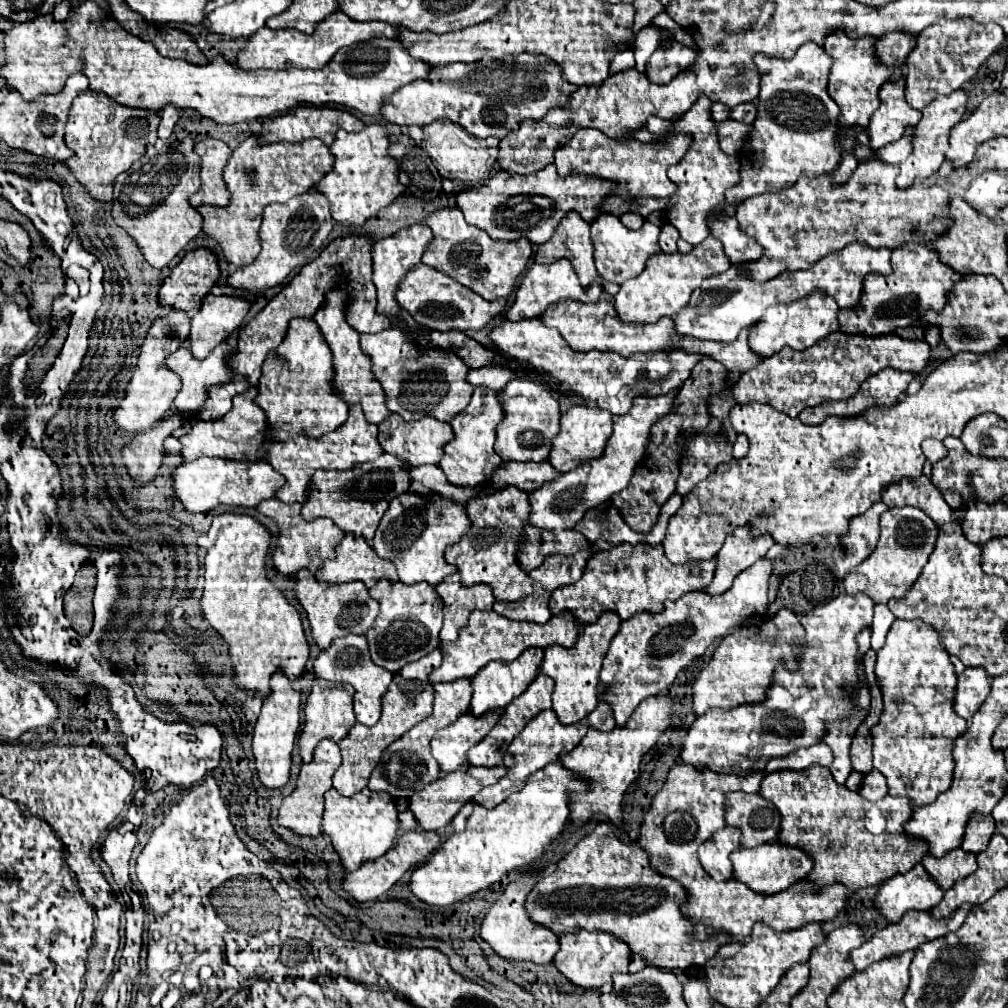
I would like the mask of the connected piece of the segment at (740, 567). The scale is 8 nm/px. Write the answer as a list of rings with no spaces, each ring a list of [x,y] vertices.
[[[741,526],[727,534],[723,548],[717,552],[715,578],[707,592],[709,594],[727,592],[735,576],[753,566],[759,558],[763,558],[773,544],[775,540],[771,538],[771,534],[761,534],[755,538],[751,534],[751,526]]]

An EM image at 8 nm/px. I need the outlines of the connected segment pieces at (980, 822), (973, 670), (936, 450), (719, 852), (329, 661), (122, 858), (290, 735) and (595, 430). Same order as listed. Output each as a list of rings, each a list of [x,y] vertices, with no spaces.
[[[975,812],[965,826],[965,836],[963,836],[961,848],[967,852],[973,852],[973,854],[979,854],[983,848],[987,848],[987,842],[993,836],[993,832],[995,832],[993,818],[985,818],[983,814]]]
[[[979,666],[965,668],[963,674],[959,674],[957,694],[955,694],[955,712],[969,720],[975,710],[985,702],[989,694],[989,676],[987,672],[979,670]]]
[[[925,440],[925,456],[929,462],[937,462],[941,460],[941,456],[945,456],[945,446],[939,440]]]
[[[725,826],[717,830],[707,842],[699,846],[699,862],[709,876],[717,882],[733,880],[733,866],[731,866],[731,852],[739,848],[739,830],[735,826]]]
[[[349,634],[345,638],[337,638],[327,650],[323,650],[317,660],[315,660],[315,676],[323,678],[327,682],[339,684],[351,684],[355,688],[355,718],[357,722],[365,724],[365,726],[373,726],[379,720],[379,710],[383,708],[383,694],[387,692],[387,686],[391,684],[393,674],[389,670],[383,670],[381,666],[375,666],[371,662],[371,654],[369,654],[369,646],[367,646],[367,638],[365,636],[355,636]]]
[[[113,829],[109,833],[109,848],[101,848],[101,856],[103,856],[103,860],[111,866],[113,878],[115,878],[115,882],[119,884],[122,896],[128,907],[131,904],[131,900],[127,890],[123,890],[123,888],[125,888],[127,882],[130,882],[129,860],[136,846],[135,833],[136,832],[131,831],[120,834],[117,830]]]
[[[273,674],[271,678],[271,694],[263,700],[261,714],[255,724],[253,734],[253,754],[257,760],[259,780],[267,788],[279,788],[289,782],[291,770],[291,750],[301,726],[301,692],[295,690],[293,682],[283,674]]]
[[[577,404],[577,406],[569,408],[561,416],[561,430],[553,438],[549,462],[559,472],[571,472],[577,466],[581,466],[583,462],[599,458],[599,454],[603,454],[603,446],[607,444],[607,438],[611,436],[611,430],[613,430],[613,414],[607,414],[607,410],[591,408],[585,404]]]

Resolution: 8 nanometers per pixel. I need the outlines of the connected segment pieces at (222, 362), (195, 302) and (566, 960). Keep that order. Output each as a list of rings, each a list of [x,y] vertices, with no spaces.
[[[227,340],[227,342],[219,344],[219,346],[217,346],[207,358],[203,358],[203,360],[197,360],[197,358],[191,354],[191,350],[187,350],[187,348],[179,348],[177,352],[169,354],[169,356],[167,356],[167,368],[173,370],[175,374],[179,374],[179,376],[181,376],[181,382],[183,382],[183,388],[181,388],[179,394],[177,394],[175,406],[177,406],[179,410],[189,410],[189,412],[201,410],[203,402],[207,400],[207,388],[219,386],[219,384],[227,384],[227,382],[233,380],[233,370],[229,368],[229,354],[235,352],[235,350],[237,350],[237,348]]]
[[[195,248],[163,280],[159,300],[167,306],[195,312],[219,278],[219,258],[209,248]]]
[[[577,930],[575,934],[563,934],[559,942],[561,942],[561,950],[555,954],[553,962],[573,984],[581,988],[601,988],[605,984],[611,984],[613,974],[617,972],[627,974],[627,966],[633,958],[631,948],[607,932]]]

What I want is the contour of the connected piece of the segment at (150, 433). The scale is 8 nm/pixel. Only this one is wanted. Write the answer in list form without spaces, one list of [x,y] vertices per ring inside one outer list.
[[[175,412],[161,418],[151,430],[141,432],[131,438],[123,448],[123,462],[129,468],[129,474],[139,482],[149,482],[159,466],[163,464],[163,440],[179,428],[179,418]]]

